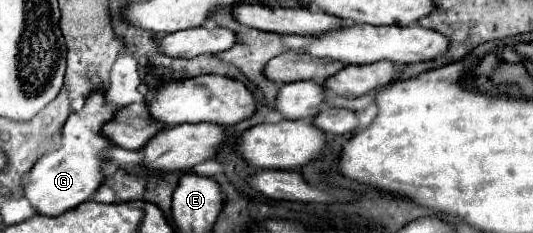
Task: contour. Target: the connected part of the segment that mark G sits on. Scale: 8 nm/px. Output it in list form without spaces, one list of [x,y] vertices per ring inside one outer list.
[[[92,92],[92,96],[86,100],[84,108],[70,114],[72,118],[66,120],[60,142],[62,146],[52,152],[42,156],[32,170],[28,172],[28,184],[24,186],[24,198],[30,200],[30,204],[36,208],[38,214],[42,216],[60,216],[66,210],[76,208],[78,204],[86,202],[96,188],[102,182],[100,166],[104,162],[104,150],[110,148],[112,144],[102,136],[102,126],[114,116],[116,108],[104,104],[104,94],[102,92]]]

